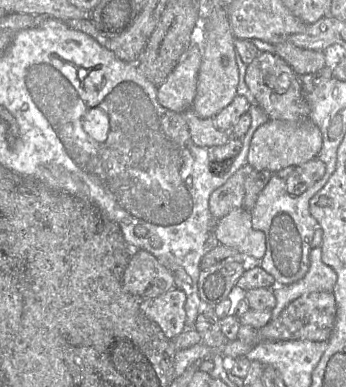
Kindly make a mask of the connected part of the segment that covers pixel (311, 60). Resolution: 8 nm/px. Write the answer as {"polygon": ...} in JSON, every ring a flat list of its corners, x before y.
{"polygon":[[288,42,276,44,275,51,298,76,315,74,326,66,323,51,302,49]]}

